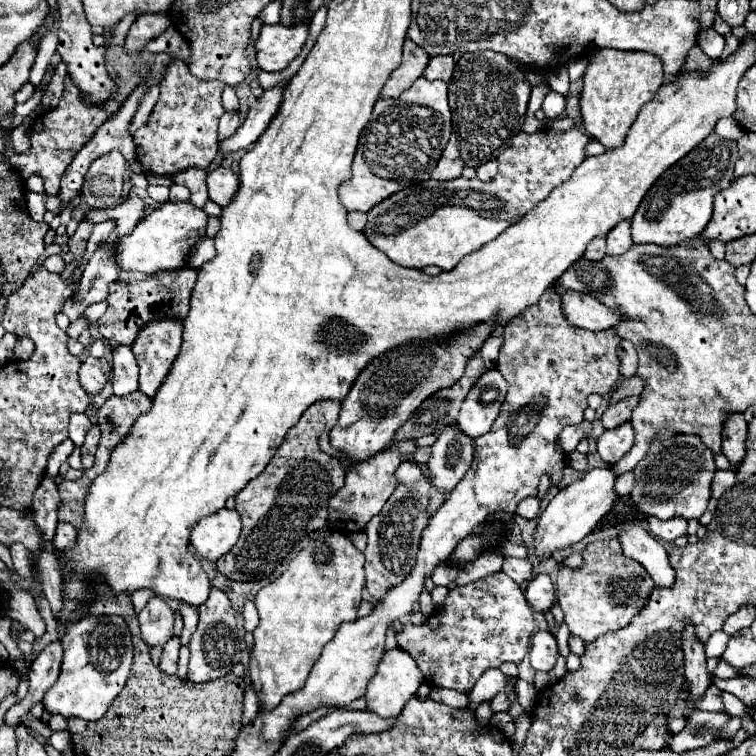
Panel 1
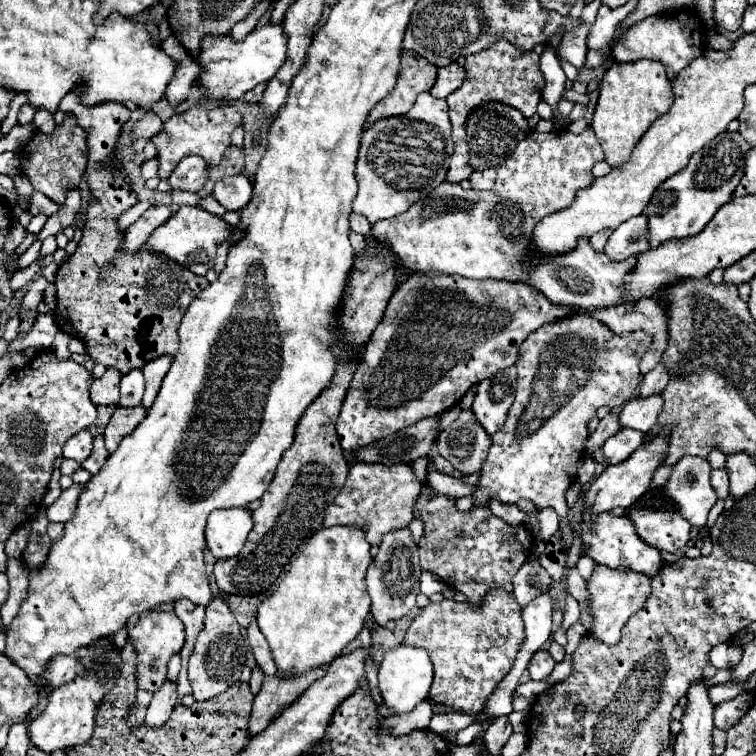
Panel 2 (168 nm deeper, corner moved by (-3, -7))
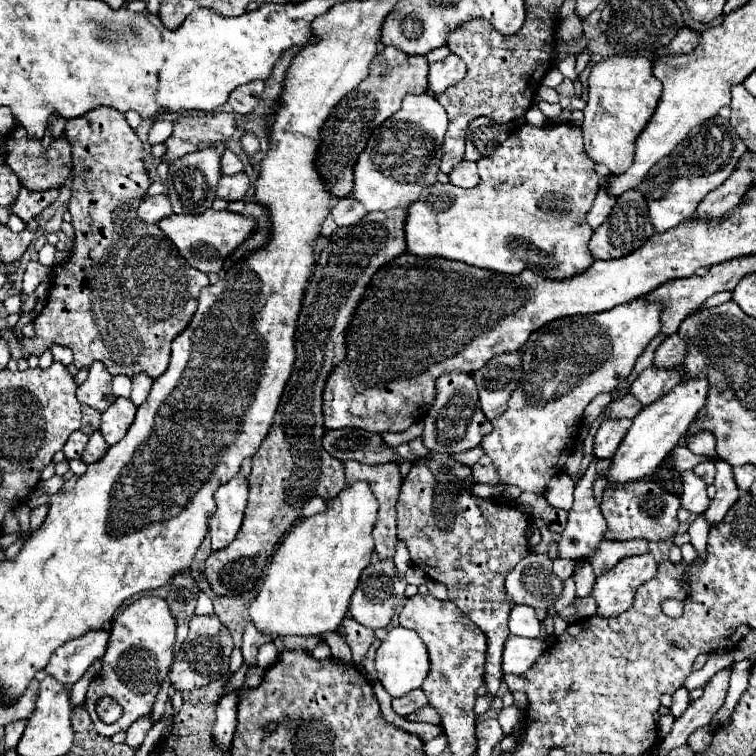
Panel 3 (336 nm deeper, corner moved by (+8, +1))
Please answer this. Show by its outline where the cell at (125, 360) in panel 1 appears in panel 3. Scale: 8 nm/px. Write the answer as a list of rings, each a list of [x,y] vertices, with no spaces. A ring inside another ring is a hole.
[[[123,374],[113,376],[113,394],[129,398],[129,394],[131,394],[131,378],[123,376]]]

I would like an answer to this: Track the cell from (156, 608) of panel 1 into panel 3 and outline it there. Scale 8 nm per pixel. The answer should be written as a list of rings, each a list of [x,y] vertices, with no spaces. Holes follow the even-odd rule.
[[[145,596],[117,614],[117,618],[111,624],[109,636],[111,638],[109,638],[109,648],[103,656],[103,668],[97,674],[97,678],[91,682],[85,698],[87,712],[91,714],[95,730],[103,736],[113,736],[119,730],[127,730],[131,722],[151,712],[153,700],[173,662],[175,620],[163,598]],[[101,696],[113,696],[113,700],[121,704],[123,708],[121,720],[113,724],[101,722],[101,718],[97,716],[97,700],[101,700]]]

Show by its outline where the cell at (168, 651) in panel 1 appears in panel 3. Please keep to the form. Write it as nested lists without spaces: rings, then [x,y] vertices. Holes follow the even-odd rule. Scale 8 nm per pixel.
[[[149,714],[145,720],[137,720],[137,724],[131,724],[129,730],[127,730],[127,744],[129,746],[139,746],[143,742],[143,738],[147,736],[147,732],[151,730],[153,726],[153,716]]]

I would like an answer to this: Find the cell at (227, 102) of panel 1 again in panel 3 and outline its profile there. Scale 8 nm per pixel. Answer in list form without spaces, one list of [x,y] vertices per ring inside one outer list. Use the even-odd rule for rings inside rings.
[[[225,148],[223,154],[221,154],[221,172],[223,174],[235,174],[235,172],[241,172],[241,170],[243,170],[243,164],[237,158],[237,154],[233,154],[229,148]]]

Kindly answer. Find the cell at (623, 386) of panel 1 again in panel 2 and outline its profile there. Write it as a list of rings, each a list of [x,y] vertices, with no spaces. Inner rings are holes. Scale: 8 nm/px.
[[[658,364],[654,370],[650,370],[640,384],[640,396],[652,396],[656,392],[662,392],[668,384],[670,376],[668,376],[668,368],[664,364]]]

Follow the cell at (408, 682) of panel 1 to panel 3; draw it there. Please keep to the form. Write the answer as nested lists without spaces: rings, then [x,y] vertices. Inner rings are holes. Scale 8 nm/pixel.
[[[393,628],[389,630],[387,638],[381,642],[381,646],[375,652],[375,668],[377,668],[377,678],[383,684],[383,688],[393,696],[405,696],[407,692],[419,688],[429,672],[429,658],[427,658],[427,648],[421,642],[421,638],[407,628]]]

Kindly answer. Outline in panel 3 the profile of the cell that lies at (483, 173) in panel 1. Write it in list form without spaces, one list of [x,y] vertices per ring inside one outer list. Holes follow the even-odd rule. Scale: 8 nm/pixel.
[[[461,162],[457,164],[451,174],[451,184],[461,186],[461,188],[473,188],[479,182],[479,174],[477,174],[477,164],[475,162]]]

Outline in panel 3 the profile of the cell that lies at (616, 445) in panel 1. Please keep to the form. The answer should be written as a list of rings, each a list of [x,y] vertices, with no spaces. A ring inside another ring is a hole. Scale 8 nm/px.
[[[605,420],[593,440],[593,452],[597,458],[611,458],[629,430],[629,420]]]

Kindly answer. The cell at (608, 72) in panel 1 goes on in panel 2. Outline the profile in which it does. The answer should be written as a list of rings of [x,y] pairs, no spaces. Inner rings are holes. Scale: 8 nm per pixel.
[[[650,60],[626,64],[614,62],[602,78],[600,98],[592,118],[592,130],[596,132],[596,138],[604,150],[604,160],[614,168],[626,164],[638,140],[644,136],[644,132],[652,126],[652,122],[658,116],[670,110],[672,100],[674,94],[662,64]]]

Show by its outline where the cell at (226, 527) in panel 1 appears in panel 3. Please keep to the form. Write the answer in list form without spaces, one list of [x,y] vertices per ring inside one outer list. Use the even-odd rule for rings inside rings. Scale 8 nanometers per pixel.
[[[237,474],[233,480],[219,486],[215,492],[215,502],[217,508],[209,516],[207,534],[211,538],[211,548],[221,550],[229,546],[231,540],[235,540],[241,528],[243,512],[247,506],[247,480]]]

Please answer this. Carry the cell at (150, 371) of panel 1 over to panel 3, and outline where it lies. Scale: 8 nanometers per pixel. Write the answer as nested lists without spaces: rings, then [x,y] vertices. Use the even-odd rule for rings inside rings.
[[[137,374],[133,378],[133,390],[131,390],[131,400],[135,406],[141,406],[151,390],[151,384],[153,384],[153,378],[149,374]]]

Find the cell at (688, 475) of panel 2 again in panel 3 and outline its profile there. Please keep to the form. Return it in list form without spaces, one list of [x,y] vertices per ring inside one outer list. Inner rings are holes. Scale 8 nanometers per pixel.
[[[685,470],[681,474],[681,484],[683,484],[683,494],[681,494],[681,506],[689,510],[691,514],[701,514],[709,506],[707,498],[707,486],[705,482],[693,474],[693,470]]]

